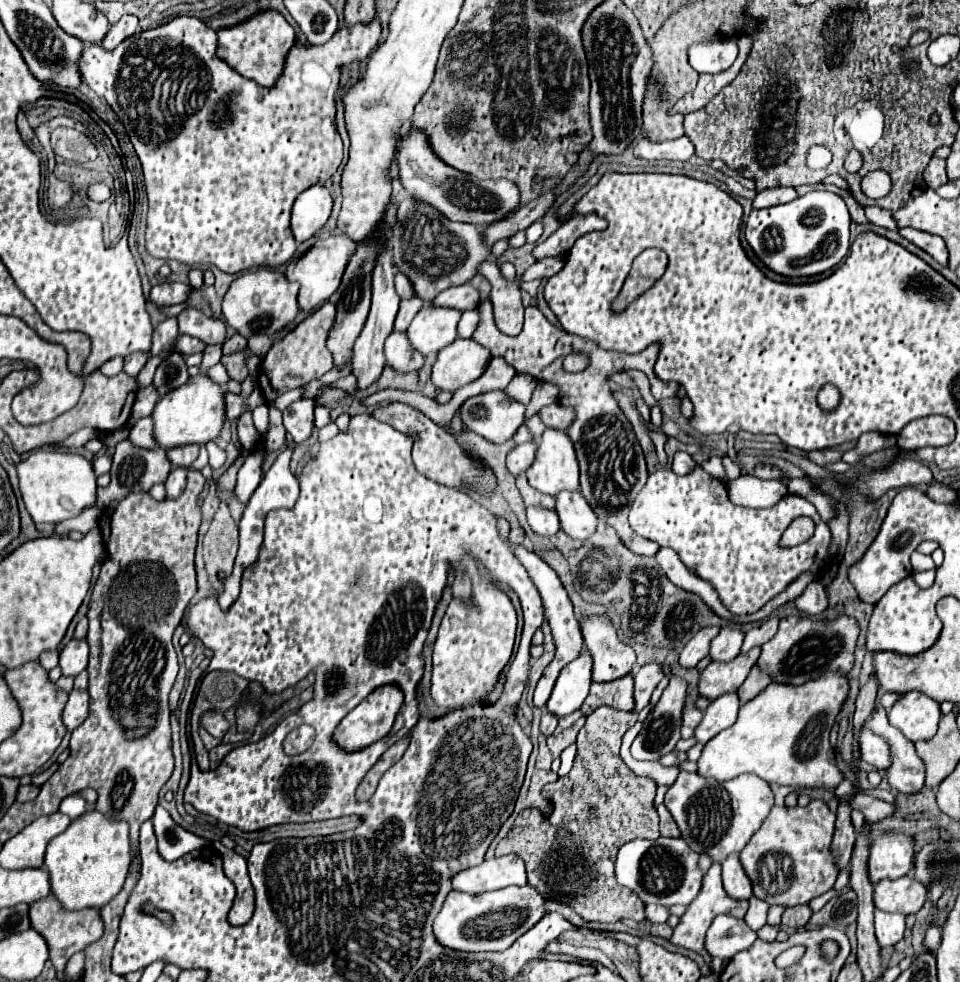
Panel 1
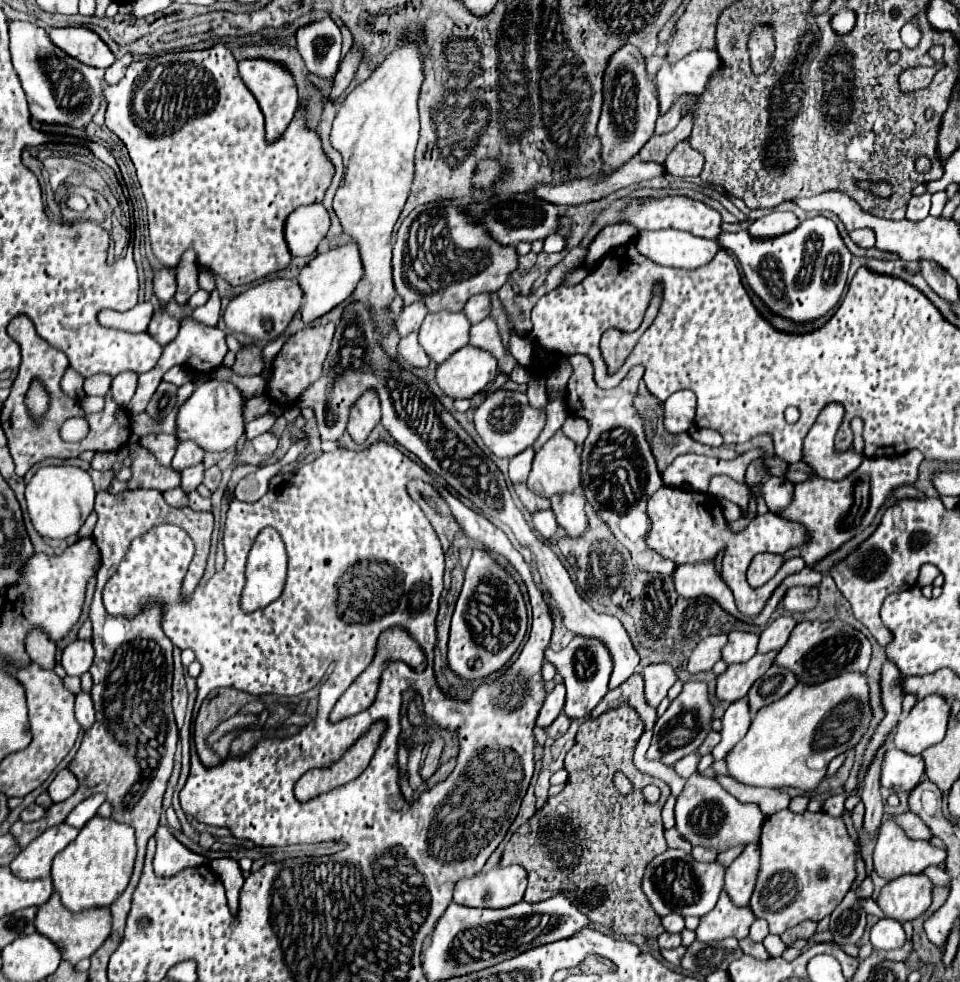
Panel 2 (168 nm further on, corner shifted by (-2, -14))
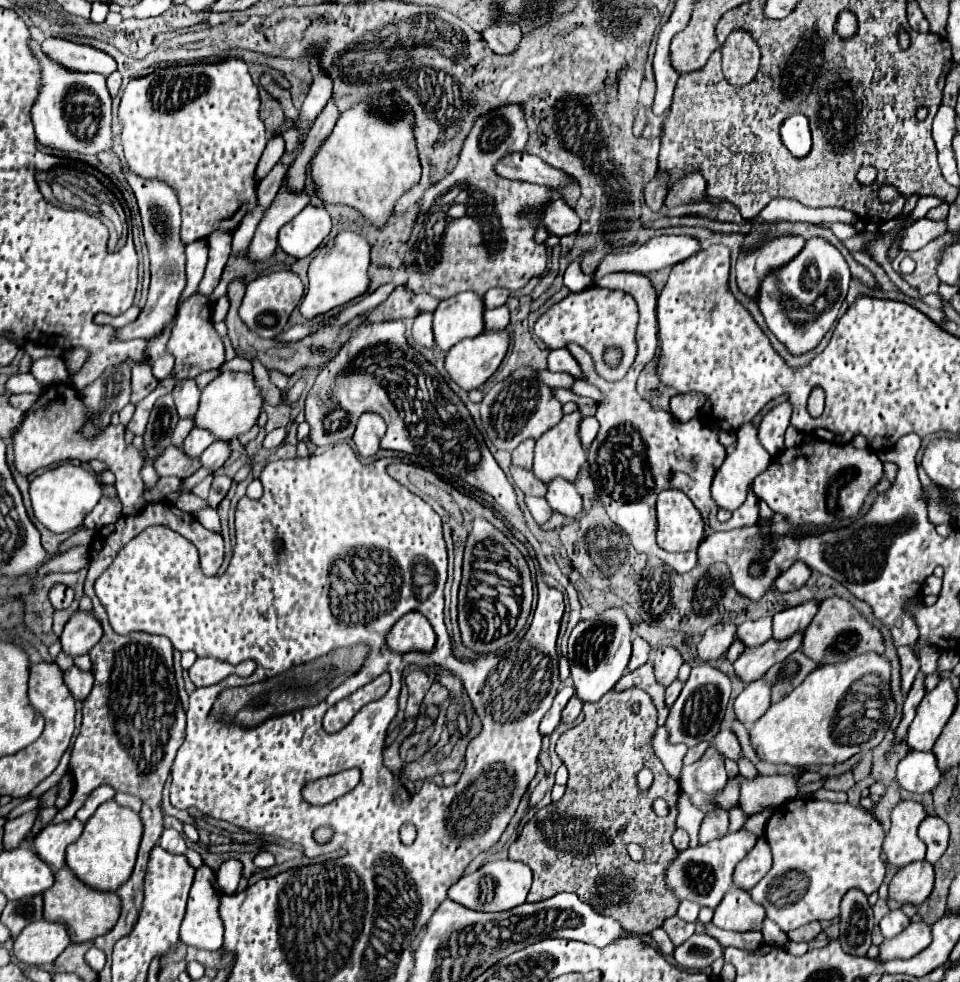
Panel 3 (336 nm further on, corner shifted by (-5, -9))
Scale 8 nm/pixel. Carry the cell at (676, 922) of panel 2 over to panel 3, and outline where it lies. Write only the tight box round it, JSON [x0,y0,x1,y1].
[678,902,700,922]

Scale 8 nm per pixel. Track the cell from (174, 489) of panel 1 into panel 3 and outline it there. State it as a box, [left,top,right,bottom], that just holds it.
[200,440,230,468]

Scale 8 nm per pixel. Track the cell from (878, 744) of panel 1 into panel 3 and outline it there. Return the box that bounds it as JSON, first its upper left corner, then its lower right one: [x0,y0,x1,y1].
[898,752,942,794]

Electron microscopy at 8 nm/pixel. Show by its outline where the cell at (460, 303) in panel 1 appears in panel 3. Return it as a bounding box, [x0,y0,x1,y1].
[484,288,510,308]

